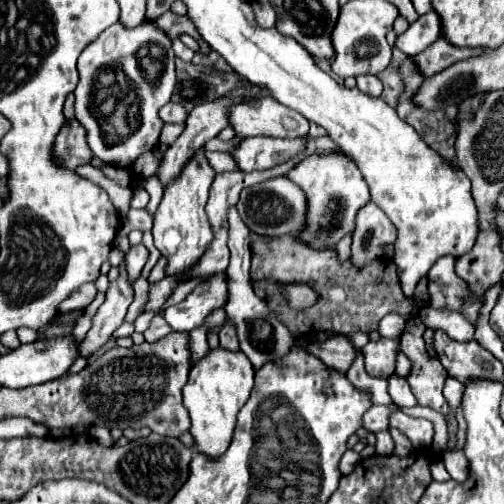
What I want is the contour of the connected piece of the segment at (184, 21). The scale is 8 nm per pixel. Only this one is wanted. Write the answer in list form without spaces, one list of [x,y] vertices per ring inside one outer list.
[[[168,12],[168,14],[162,14],[160,18],[156,18],[154,24],[160,26],[160,30],[164,30],[164,34],[168,34],[170,40],[176,40],[182,34],[188,34],[188,36],[192,36],[192,38],[196,38],[200,42],[200,52],[202,54],[210,52],[210,48],[202,42],[198,30],[192,26],[192,22],[190,22],[188,16],[178,16],[174,12]]]

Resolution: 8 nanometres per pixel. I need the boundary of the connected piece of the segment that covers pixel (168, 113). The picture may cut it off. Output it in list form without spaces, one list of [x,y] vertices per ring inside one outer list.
[[[168,102],[162,110],[160,110],[160,118],[168,124],[184,124],[186,122],[186,116],[188,112],[184,110],[184,106],[180,104],[174,104],[174,102]]]

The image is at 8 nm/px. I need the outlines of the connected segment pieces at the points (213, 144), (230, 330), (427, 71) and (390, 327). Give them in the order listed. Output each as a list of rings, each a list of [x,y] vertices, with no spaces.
[[[213,138],[207,143],[205,143],[204,148],[208,152],[226,152],[229,154],[230,150],[234,148],[234,146],[238,146],[238,138],[234,138],[234,140],[224,141],[220,140],[219,138]]]
[[[226,322],[224,326],[222,326],[222,330],[220,330],[220,348],[224,348],[224,350],[238,350],[238,338],[236,338],[236,330],[234,330],[234,326],[230,324],[230,322]]]
[[[438,38],[432,46],[428,46],[424,52],[412,56],[418,72],[428,78],[428,76],[434,76],[436,72],[452,66],[454,62],[458,60],[466,60],[466,58],[472,58],[472,56],[478,56],[480,52],[484,50],[470,50],[470,48],[456,48],[456,46],[450,46],[444,38]]]
[[[386,314],[382,320],[380,320],[380,336],[386,336],[386,338],[398,338],[404,330],[404,318],[400,318],[400,314]]]

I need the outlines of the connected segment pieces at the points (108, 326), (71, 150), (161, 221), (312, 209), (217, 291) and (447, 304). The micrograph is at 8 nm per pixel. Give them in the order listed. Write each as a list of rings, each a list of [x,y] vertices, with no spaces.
[[[122,264],[120,278],[110,282],[106,302],[100,306],[98,314],[92,318],[92,328],[86,334],[86,338],[82,340],[84,342],[84,346],[80,346],[82,358],[94,356],[94,352],[110,340],[114,330],[124,322],[124,316],[126,316],[126,310],[128,310],[132,298],[134,298],[134,290],[130,286],[130,280],[128,280],[124,264]]]
[[[72,120],[64,124],[54,142],[54,156],[56,162],[60,162],[64,168],[70,170],[82,164],[90,164],[92,152],[86,142],[86,130],[80,126],[80,122]]]
[[[198,150],[196,156],[184,166],[182,174],[164,190],[164,198],[154,216],[152,234],[154,234],[156,248],[168,260],[164,268],[166,276],[188,276],[188,272],[204,256],[208,244],[214,238],[210,220],[204,210],[208,202],[208,190],[210,190],[214,176],[216,172],[210,168],[208,160],[204,158],[204,150]]]
[[[344,154],[310,156],[286,176],[296,182],[308,196],[308,222],[304,222],[304,232],[298,232],[296,236],[314,250],[336,248],[336,244],[352,232],[352,222],[358,210],[370,202],[368,184],[364,182],[364,176],[360,174],[358,166]]]
[[[226,272],[212,274],[204,284],[196,286],[188,294],[188,298],[176,306],[170,306],[164,312],[166,322],[176,330],[176,332],[190,332],[194,328],[200,328],[204,320],[218,308],[226,304]]]
[[[444,256],[440,264],[434,264],[428,274],[428,294],[430,306],[438,310],[452,310],[460,312],[464,304],[468,288],[462,278],[454,272],[454,258]]]

